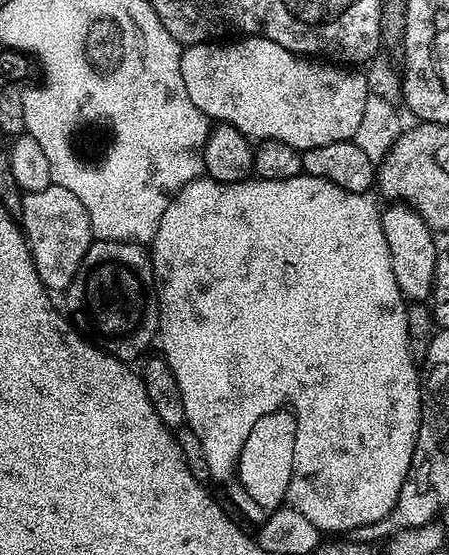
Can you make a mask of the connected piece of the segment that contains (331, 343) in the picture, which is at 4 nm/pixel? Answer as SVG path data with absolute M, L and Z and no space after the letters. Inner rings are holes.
M197 175L194 177L197 177L194 181L189 181L186 185L184 182L177 192L172 194L169 205L163 211L163 215L159 219L157 234L154 235L151 242L151 260L157 287L157 309L161 313L159 322L159 345L161 341L161 349L159 349L159 353L171 367L171 371L175 375L175 383L179 383L179 391L183 395L186 421L193 417L193 424L191 425L197 425L195 435L201 433L199 443L205 441L203 449L209 449L209 457L213 457L213 472L211 472L210 478L214 482L232 482L237 476L237 460L243 451L243 443L247 443L249 429L255 427L255 423L263 415L274 413L276 409L286 408L296 417L298 430L305 431L305 429L309 429L309 492L307 492L307 499L313 502L313 513L325 513L325 521L329 521L329 525L333 525L329 533L345 535L359 527L370 525L379 519L383 519L395 507L397 496L399 495L399 487L403 487L403 479L407 479L407 471L411 467L411 455L417 446L417 432L421 426L421 383L418 366L417 369L413 366L415 358L409 352L408 327L405 322L407 305L402 298L399 287L395 283L395 275L391 267L391 251L387 251L387 235L383 235L379 205L372 201L372 196L369 193L343 191L341 187L335 187L335 183L327 183L327 179L315 179L314 177L304 175L292 177L291 179L267 179L266 181L246 179L236 181L235 183L215 181L208 175ZM345 417L353 417L353 433L345 433Z

